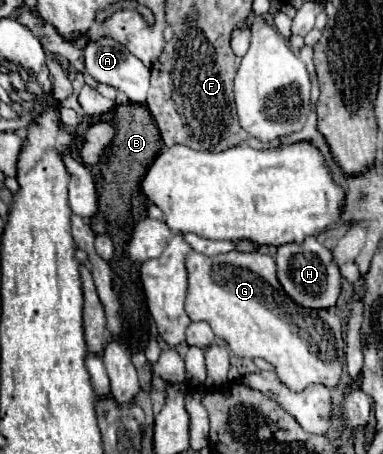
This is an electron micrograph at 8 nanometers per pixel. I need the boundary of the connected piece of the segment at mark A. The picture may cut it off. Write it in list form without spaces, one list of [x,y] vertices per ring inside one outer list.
[[[111,37],[89,41],[85,45],[85,69],[97,83],[105,83],[105,85],[119,89],[133,103],[145,103],[147,91],[149,91],[149,69],[135,55],[131,55],[119,41]]]

